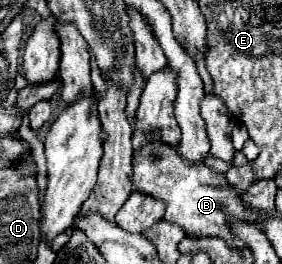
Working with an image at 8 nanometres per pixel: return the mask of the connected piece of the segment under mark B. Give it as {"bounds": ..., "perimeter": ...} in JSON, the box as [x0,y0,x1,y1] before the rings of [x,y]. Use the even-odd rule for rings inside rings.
{"bounds":[132,146,256,248],"perimeter":[[[144,146],[144,150],[134,152],[132,160],[132,184],[138,192],[154,196],[156,200],[164,200],[166,212],[164,220],[170,224],[178,224],[186,230],[186,234],[198,236],[218,236],[228,246],[244,248],[244,242],[236,238],[230,226],[224,222],[228,216],[240,218],[254,224],[256,216],[244,208],[240,200],[240,192],[226,182],[226,178],[206,164],[190,164],[180,158],[172,146]]]}

